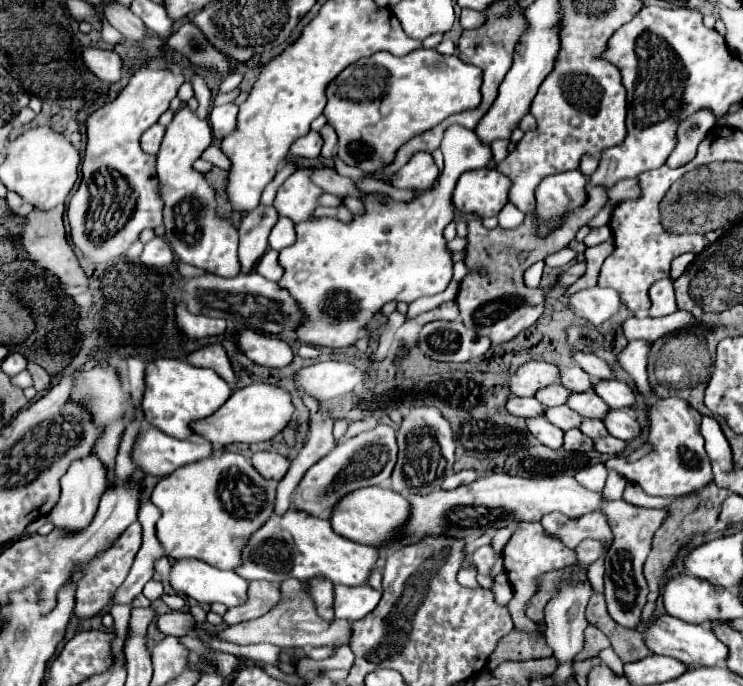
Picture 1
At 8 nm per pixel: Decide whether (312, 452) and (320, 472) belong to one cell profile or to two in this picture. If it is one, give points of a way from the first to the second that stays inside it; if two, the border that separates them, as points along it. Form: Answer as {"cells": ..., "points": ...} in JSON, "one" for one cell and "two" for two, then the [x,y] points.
{"cells":"two","points":[[292,508],[292,496],[294,496],[295,489],[301,482],[303,475],[315,463],[318,463],[319,459],[330,453],[336,447],[337,442]]}

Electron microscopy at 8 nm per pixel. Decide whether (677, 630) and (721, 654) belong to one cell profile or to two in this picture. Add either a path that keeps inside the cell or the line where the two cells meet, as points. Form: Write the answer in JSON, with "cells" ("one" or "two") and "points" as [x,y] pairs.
{"cells":"one","points":[[696,650]]}

